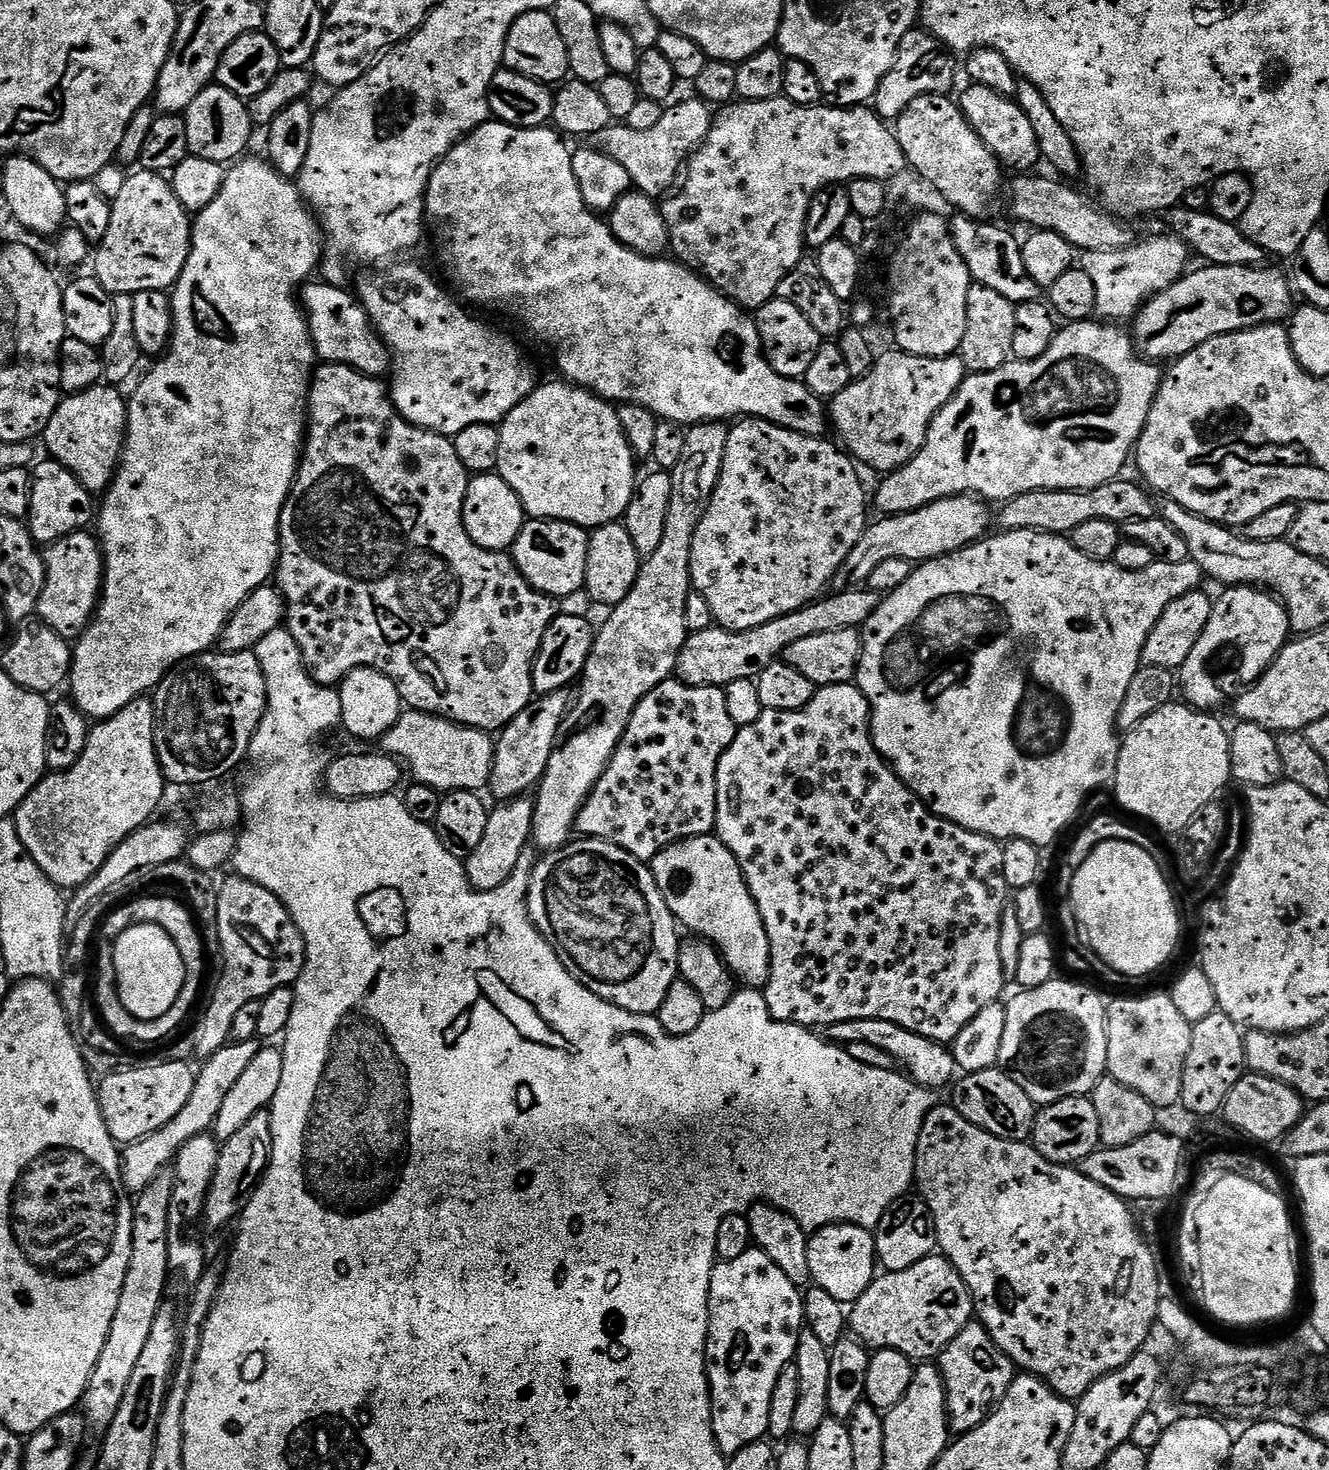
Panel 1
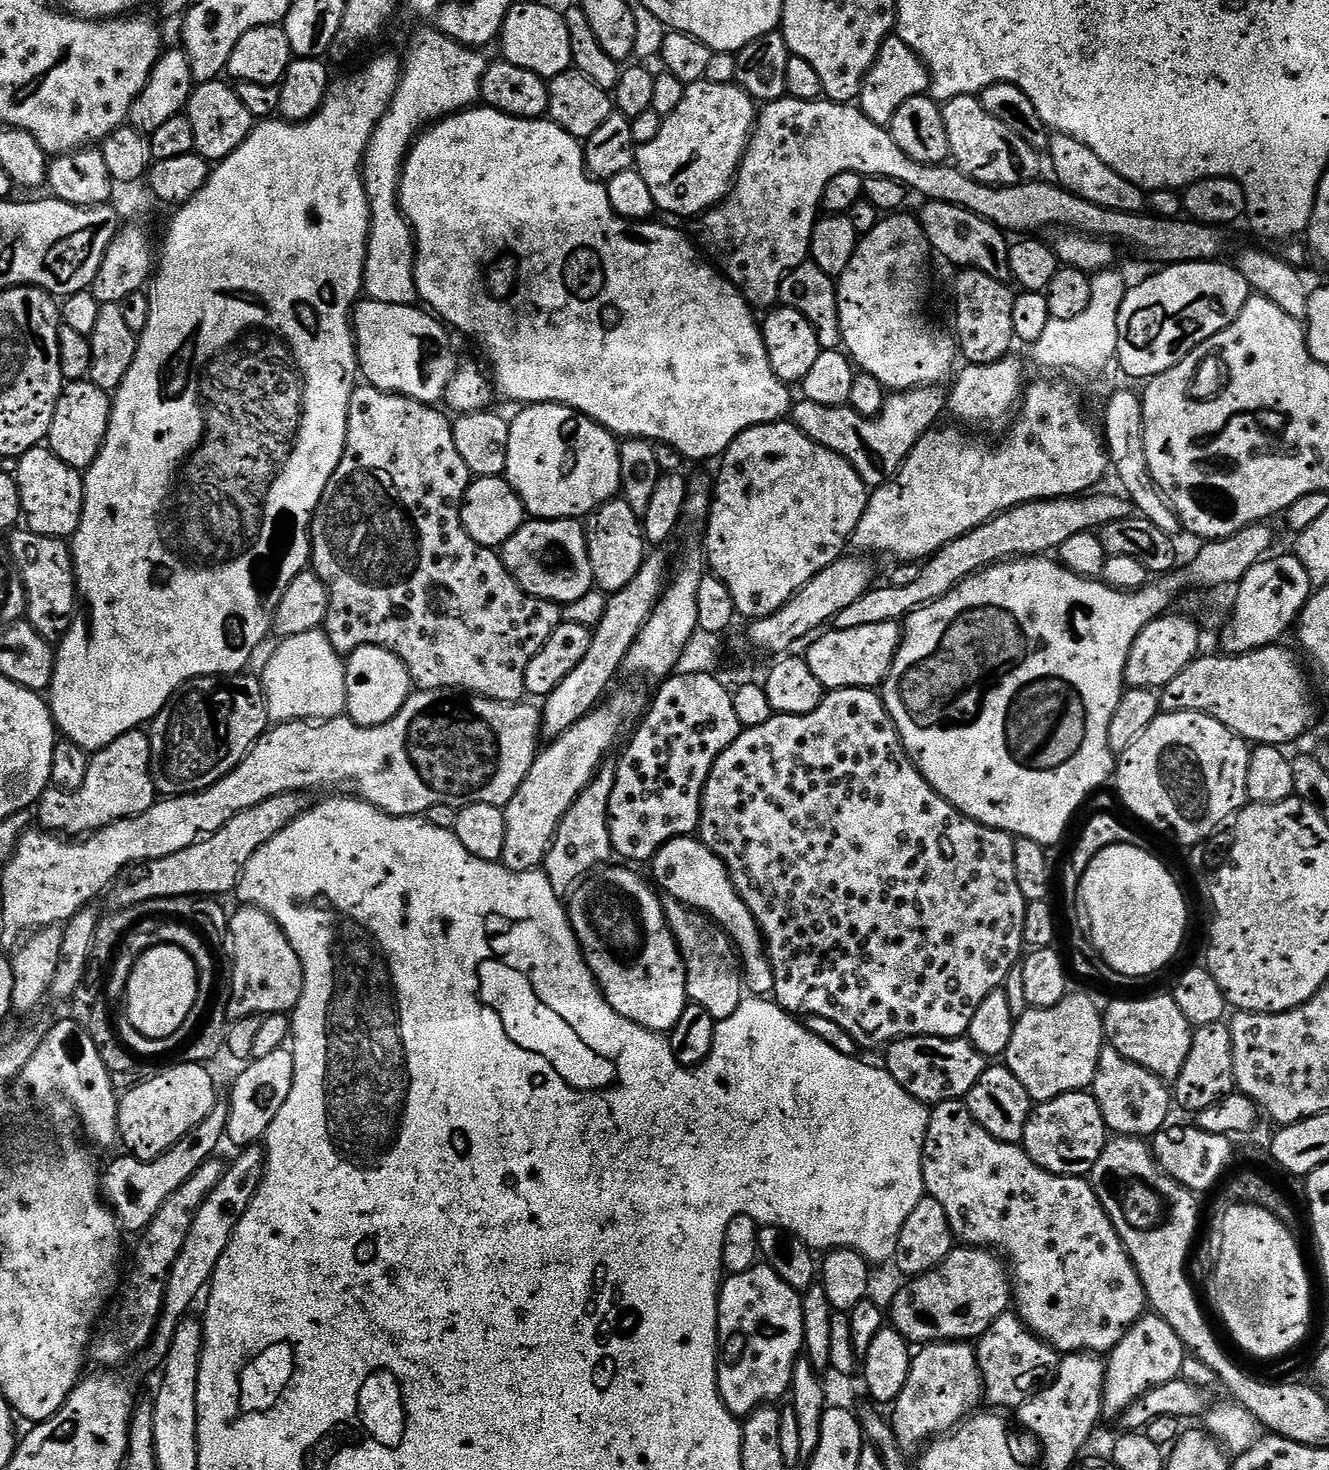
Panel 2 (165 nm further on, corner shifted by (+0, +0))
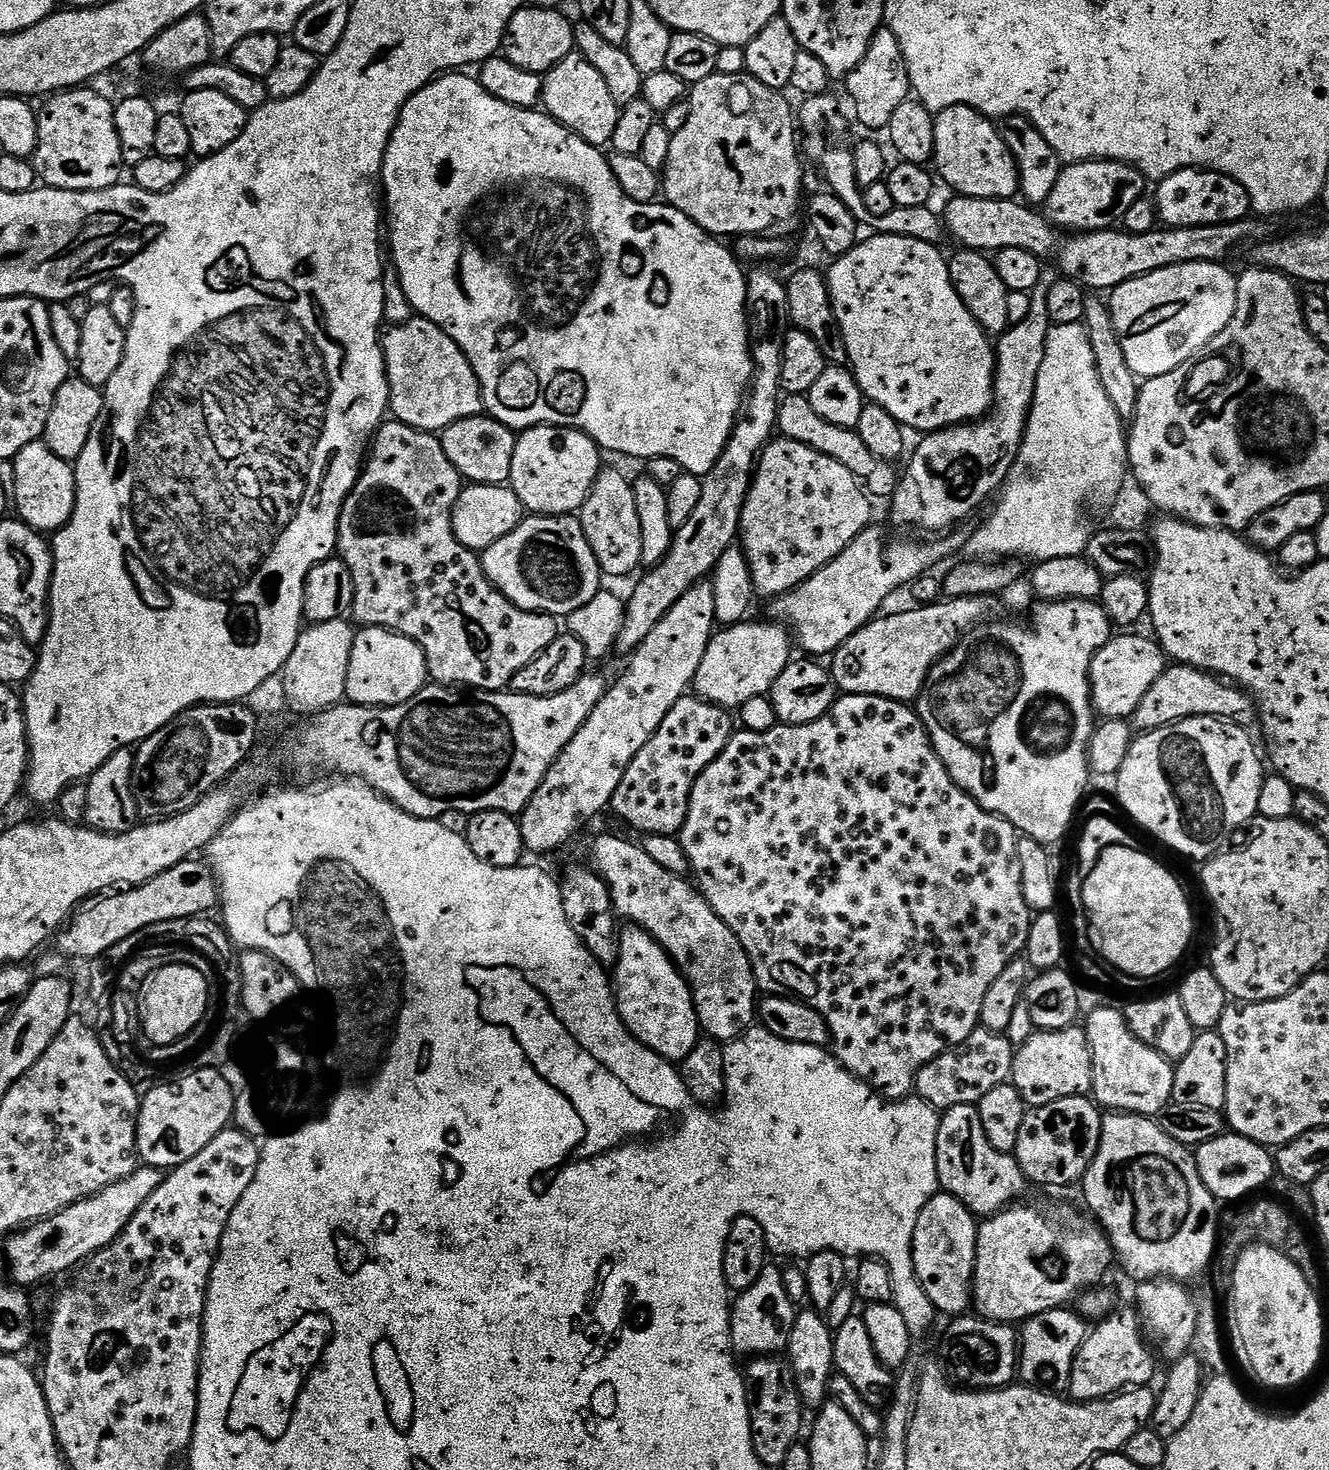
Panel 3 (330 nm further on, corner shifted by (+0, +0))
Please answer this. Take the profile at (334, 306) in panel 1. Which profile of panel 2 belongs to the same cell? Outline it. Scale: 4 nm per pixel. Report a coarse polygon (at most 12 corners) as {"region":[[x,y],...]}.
{"region":[[416,304],[352,309],[371,387],[433,406],[458,371],[449,329]]}

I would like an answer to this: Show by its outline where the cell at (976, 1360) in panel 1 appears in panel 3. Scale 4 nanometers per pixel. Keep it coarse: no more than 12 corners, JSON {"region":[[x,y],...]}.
{"region":[[1065,1306],[1023,1321],[1019,1379],[1067,1393],[1089,1321]]}

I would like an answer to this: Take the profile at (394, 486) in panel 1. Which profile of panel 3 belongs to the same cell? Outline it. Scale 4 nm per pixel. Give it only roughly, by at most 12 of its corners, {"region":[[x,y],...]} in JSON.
{"region":[[376,429],[342,506],[350,616],[503,692],[562,624],[458,542],[433,433]]}

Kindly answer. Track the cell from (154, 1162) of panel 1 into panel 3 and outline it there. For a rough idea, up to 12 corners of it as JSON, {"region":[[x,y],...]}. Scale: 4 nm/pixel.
{"region":[[159,1168],[7,1237],[15,1283],[71,1273],[162,1186]]}

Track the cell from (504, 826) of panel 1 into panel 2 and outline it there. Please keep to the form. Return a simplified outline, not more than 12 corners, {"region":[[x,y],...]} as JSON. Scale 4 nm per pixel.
{"region":[[634,692],[593,708],[537,755],[504,809],[512,872],[543,865],[562,818],[620,731]]}

